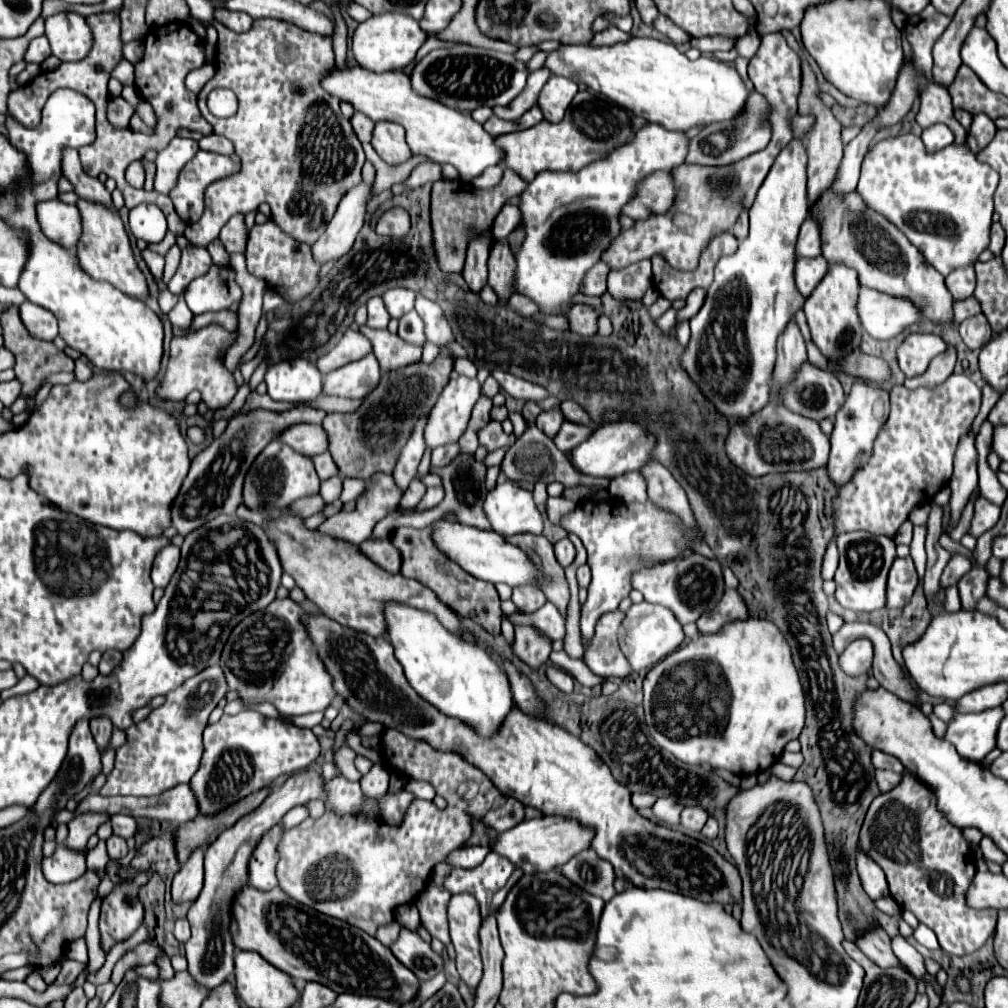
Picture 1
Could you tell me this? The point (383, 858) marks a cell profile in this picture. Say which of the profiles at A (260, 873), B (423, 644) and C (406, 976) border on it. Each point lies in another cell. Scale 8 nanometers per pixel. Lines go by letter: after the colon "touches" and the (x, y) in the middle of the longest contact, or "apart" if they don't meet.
A: touches (279, 858)
B: apart
C: touches (325, 913)

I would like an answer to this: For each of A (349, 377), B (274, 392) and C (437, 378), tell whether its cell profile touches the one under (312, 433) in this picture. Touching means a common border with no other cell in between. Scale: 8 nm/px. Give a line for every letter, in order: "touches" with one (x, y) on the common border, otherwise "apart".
A: apart
B: apart
C: touches (327, 435)

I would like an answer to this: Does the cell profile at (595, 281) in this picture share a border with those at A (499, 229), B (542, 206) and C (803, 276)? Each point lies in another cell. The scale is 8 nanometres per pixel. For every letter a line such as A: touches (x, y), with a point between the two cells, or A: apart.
A: apart
B: touches (585, 273)
C: apart

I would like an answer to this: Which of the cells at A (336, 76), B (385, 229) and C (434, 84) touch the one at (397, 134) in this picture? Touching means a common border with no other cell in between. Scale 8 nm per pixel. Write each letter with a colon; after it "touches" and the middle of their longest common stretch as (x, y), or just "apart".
A: touches (403, 129)
B: apart
C: apart

